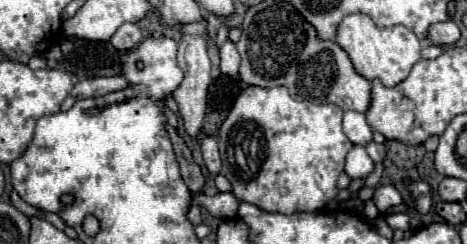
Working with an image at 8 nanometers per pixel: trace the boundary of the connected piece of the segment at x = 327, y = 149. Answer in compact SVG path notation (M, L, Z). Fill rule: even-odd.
M246 87L234 101L234 107L232 111L228 113L226 121L222 123L220 131L218 131L218 145L220 145L220 153L222 153L222 169L220 173L232 183L232 193L236 195L238 201L246 201L246 203L252 203L256 207L260 207L262 211L268 211L268 213L284 213L284 215L292 215L292 213L316 213L320 211L328 201L332 201L338 193L338 187L336 187L336 181L338 181L338 175L344 171L344 157L346 153L354 147L350 143L350 139L344 135L342 131L342 109L338 109L338 105L332 105L332 103L324 103L324 105L316 105L316 103L310 103L310 101L296 101L288 95L288 89L286 87L272 87L272 89L264 89L264 87Z

